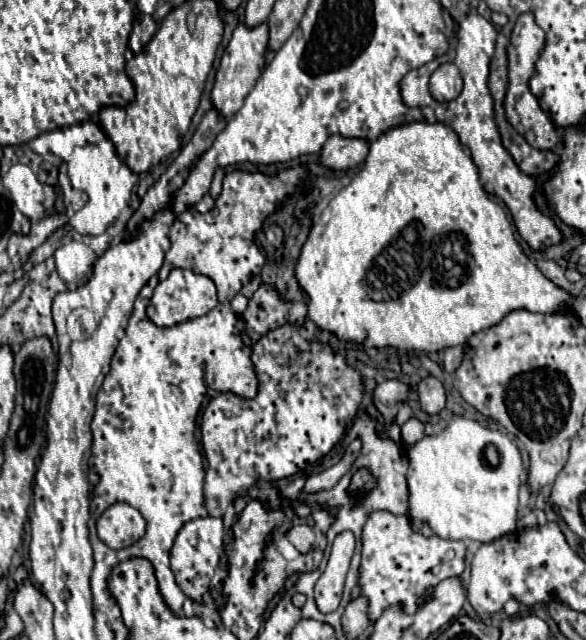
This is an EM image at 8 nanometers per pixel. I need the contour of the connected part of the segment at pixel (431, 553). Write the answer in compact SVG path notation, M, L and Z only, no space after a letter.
M372 512L362 530L362 564L358 584L362 596L368 598L368 616L376 622L390 606L402 606L404 612L414 614L418 608L432 600L438 582L462 576L466 568L466 544L462 540L442 540L438 536L424 538L412 530L410 518L392 512Z

